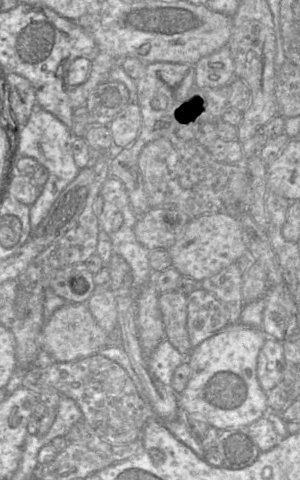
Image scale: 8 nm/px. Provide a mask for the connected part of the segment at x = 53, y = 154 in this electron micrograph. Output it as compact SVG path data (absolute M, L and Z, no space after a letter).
M37 104L34 106L26 125L18 131L19 157L31 157L48 170L48 180L35 203L30 206L31 230L38 227L55 200L80 171L72 154L73 138L70 130L58 118Z

